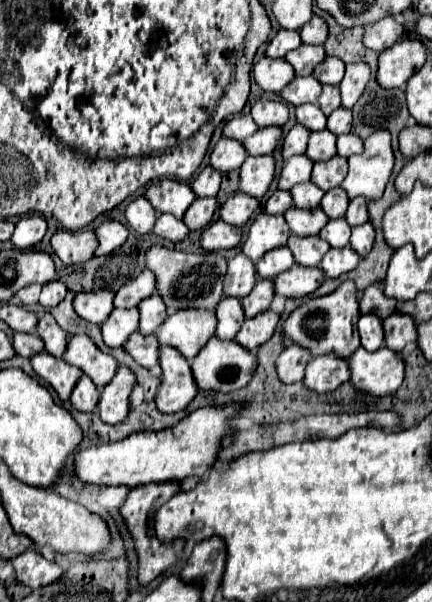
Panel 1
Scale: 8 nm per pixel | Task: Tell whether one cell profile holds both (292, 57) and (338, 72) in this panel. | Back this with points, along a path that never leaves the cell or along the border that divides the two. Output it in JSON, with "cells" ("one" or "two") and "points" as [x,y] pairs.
{"cells":"two","points":[[312,76],[312,71],[320,63],[322,63],[322,61],[326,59],[327,56]]}

